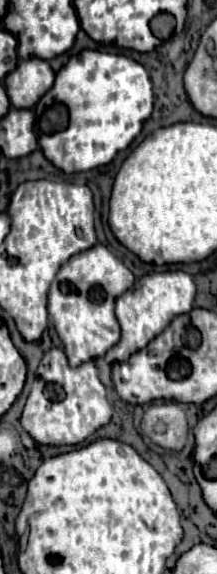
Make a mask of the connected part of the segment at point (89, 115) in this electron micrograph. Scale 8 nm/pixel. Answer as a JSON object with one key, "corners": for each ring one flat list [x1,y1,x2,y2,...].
{"corners":[[84,49,82,53,68,59,68,63,56,73,54,87,46,91,42,99,34,107,38,143,46,159,54,163,58,169,62,169,64,173,90,171,110,163,116,157,116,153,126,149,134,141,134,137,142,131,142,125,150,117,154,105,152,81,148,77,148,71,140,63,124,55,100,53,90,49]]}

